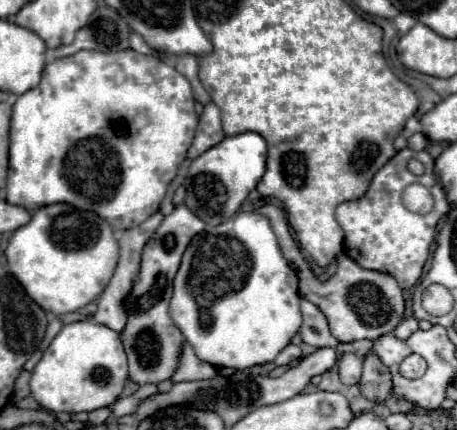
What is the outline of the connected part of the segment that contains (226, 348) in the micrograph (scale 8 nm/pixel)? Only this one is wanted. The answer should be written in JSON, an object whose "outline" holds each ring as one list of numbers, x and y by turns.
{"outline":[[255,211,237,213,233,219,199,233,191,241,173,281,171,317,181,329,185,341,193,347,195,355,217,369,247,369,271,363,275,355,291,343,293,335,301,327,297,275,283,259,267,217]]}

